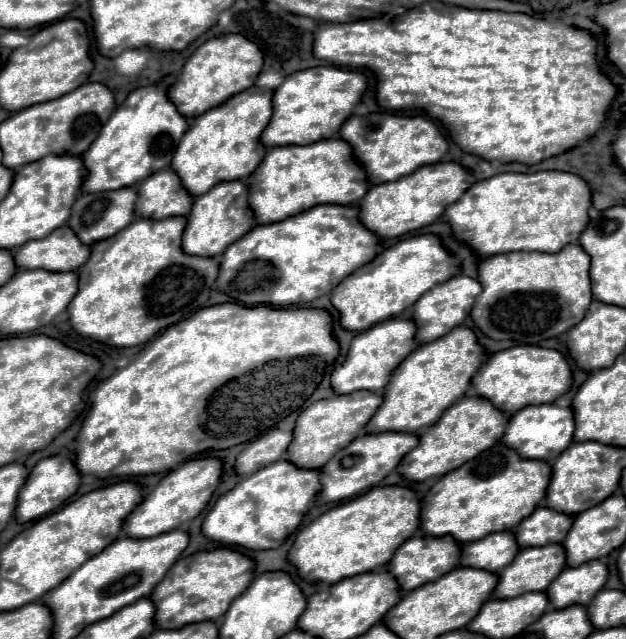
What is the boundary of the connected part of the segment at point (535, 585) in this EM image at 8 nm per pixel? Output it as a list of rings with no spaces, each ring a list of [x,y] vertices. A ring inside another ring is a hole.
[[[553,543],[545,547],[521,549],[515,559],[501,573],[497,573],[493,597],[511,599],[527,591],[545,591],[563,567],[565,551],[561,545]]]

